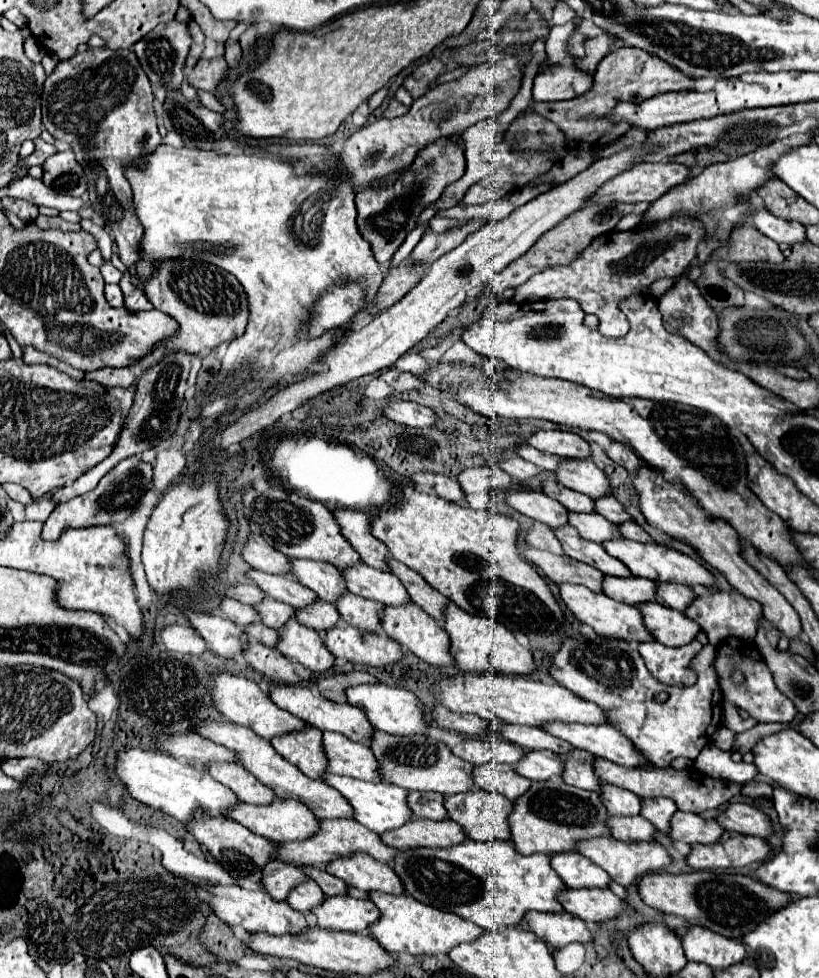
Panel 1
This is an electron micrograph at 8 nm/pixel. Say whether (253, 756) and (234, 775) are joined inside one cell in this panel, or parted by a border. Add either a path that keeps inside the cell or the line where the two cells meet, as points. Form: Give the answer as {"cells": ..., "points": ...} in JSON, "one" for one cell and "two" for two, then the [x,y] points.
{"cells":"two","points":[[238,763],[242,765],[242,768],[246,769],[246,772],[251,772],[263,785],[266,785],[266,788],[271,788],[275,792],[276,798]]}

